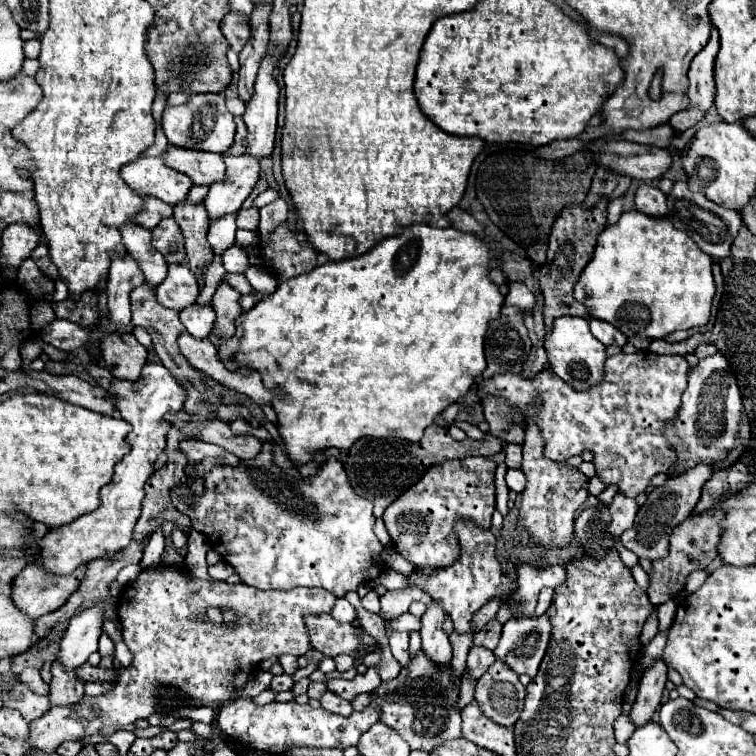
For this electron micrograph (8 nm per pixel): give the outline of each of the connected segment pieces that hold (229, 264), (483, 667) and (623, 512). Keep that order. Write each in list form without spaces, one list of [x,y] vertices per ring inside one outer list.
[[[236,245],[223,252],[221,256],[228,273],[243,274],[251,266],[245,251]]]
[[[473,647],[467,657],[467,673],[473,681],[481,679],[481,675],[489,669],[489,665],[495,663],[495,655],[489,649],[483,647]]]
[[[617,493],[617,495],[613,497],[613,503],[609,505],[609,513],[611,513],[609,531],[611,531],[611,535],[619,537],[623,531],[627,531],[629,527],[633,527],[637,509],[639,509],[639,507],[637,507],[635,499],[629,499],[629,497]]]

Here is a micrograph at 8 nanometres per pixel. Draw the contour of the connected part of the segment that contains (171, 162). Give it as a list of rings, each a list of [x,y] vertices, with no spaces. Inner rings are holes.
[[[167,145],[163,159],[167,167],[173,167],[175,171],[185,173],[187,177],[191,177],[195,185],[211,185],[215,181],[225,179],[225,163],[223,163],[223,157],[217,153]]]

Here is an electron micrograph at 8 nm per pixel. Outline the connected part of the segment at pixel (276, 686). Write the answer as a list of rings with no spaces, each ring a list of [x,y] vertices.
[[[283,673],[283,675],[273,677],[273,681],[271,681],[269,687],[271,687],[275,693],[279,693],[279,691],[289,691],[289,689],[293,687],[293,679],[291,679],[291,675]]]

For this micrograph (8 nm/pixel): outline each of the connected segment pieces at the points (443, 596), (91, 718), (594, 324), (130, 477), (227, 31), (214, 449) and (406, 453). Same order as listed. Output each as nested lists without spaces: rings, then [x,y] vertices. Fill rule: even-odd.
[[[457,519],[454,531],[461,546],[459,559],[449,567],[433,571],[431,575],[421,575],[421,573],[415,571],[411,577],[407,577],[407,587],[417,585],[423,591],[427,591],[433,601],[441,603],[441,607],[447,613],[447,617],[451,617],[455,633],[467,635],[467,633],[473,633],[473,617],[475,617],[475,613],[487,601],[491,601],[491,599],[509,601],[509,599],[513,599],[513,595],[517,593],[519,587],[517,587],[515,581],[511,581],[501,571],[501,563],[497,561],[495,556],[496,538],[490,530],[478,528],[469,519]]]
[[[159,565],[139,573],[139,577],[125,585],[119,593],[117,601],[117,621],[121,623],[121,633],[125,645],[133,653],[133,663],[127,669],[119,671],[117,681],[111,691],[103,693],[95,699],[81,699],[73,707],[51,707],[41,719],[29,723],[29,749],[41,753],[53,753],[63,741],[81,741],[83,737],[99,733],[103,725],[131,725],[137,719],[147,719],[151,713],[159,713],[159,691],[171,687],[185,695],[189,705],[227,705],[237,697],[239,689],[247,683],[247,679],[257,671],[259,663],[269,657],[279,657],[283,653],[291,653],[295,657],[305,655],[311,649],[309,633],[303,623],[303,617],[309,613],[329,613],[335,603],[335,597],[325,589],[309,589],[295,587],[289,591],[261,591],[249,587],[245,583],[225,583],[225,581],[201,581],[197,577],[187,577],[181,567]],[[207,607],[229,607],[237,613],[239,625],[229,629],[227,625],[215,627],[207,617]],[[91,705],[99,705],[99,715],[95,717]]]
[[[591,319],[589,325],[591,325],[591,333],[603,345],[619,345],[619,347],[623,347],[627,343],[627,337],[621,331],[617,331],[613,325],[609,325],[609,323],[601,321],[601,319]]]
[[[151,361],[145,363],[141,379],[135,385],[129,385],[129,381],[113,377],[109,393],[113,393],[115,397],[115,407],[119,409],[121,419],[133,427],[133,431],[127,435],[131,453],[125,455],[121,463],[117,463],[111,483],[107,483],[99,491],[101,507],[97,511],[83,515],[69,525],[49,529],[47,535],[39,539],[33,563],[39,563],[45,571],[51,571],[55,575],[69,575],[77,567],[93,559],[113,557],[115,551],[121,551],[131,543],[131,531],[139,519],[141,501],[145,495],[143,487],[155,473],[153,463],[157,461],[159,453],[165,449],[165,435],[169,431],[169,423],[163,423],[161,419],[165,413],[181,411],[181,405],[185,403],[185,389],[177,383],[177,379],[169,373],[169,369]]]
[[[229,13],[225,15],[225,19],[221,21],[221,31],[227,37],[229,45],[233,51],[241,51],[251,35],[251,27],[249,27],[249,19],[243,13]]]
[[[183,439],[179,443],[179,449],[183,451],[183,455],[187,457],[187,467],[193,471],[195,463],[199,463],[201,459],[205,457],[221,457],[225,459],[225,463],[229,465],[235,465],[239,459],[231,453],[227,453],[225,449],[217,447],[217,445],[211,445],[211,443],[203,443],[203,441],[197,441],[197,439]]]
[[[437,423],[429,425],[425,429],[425,435],[421,439],[421,443],[413,443],[413,441],[405,441],[405,439],[361,439],[357,441],[351,449],[347,451],[339,451],[339,449],[327,449],[325,455],[327,457],[335,457],[343,463],[345,473],[349,477],[349,483],[353,485],[353,489],[357,491],[357,495],[369,499],[375,505],[375,517],[381,517],[383,511],[409,487],[413,487],[413,483],[417,483],[421,479],[421,473],[425,473],[429,467],[433,465],[441,465],[449,459],[465,459],[471,455],[493,455],[503,451],[505,443],[495,439],[491,433],[487,433],[489,441],[475,441],[475,439],[463,439],[463,441],[455,441],[449,431]]]

